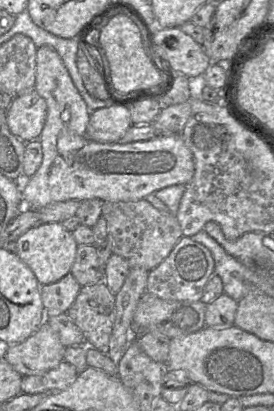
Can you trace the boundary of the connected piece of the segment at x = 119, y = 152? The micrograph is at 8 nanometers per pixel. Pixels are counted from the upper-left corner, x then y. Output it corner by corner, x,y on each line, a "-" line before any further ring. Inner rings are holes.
50,46
36,51
36,80
34,89
47,104
46,122
39,140
43,159
37,172
30,177
22,192
23,208
40,209
54,202
98,199
104,202
134,201
144,199
165,187
186,185
194,176
193,154
180,134
160,134
148,141
131,143
99,143
87,139
86,127
90,112
75,87
59,54

